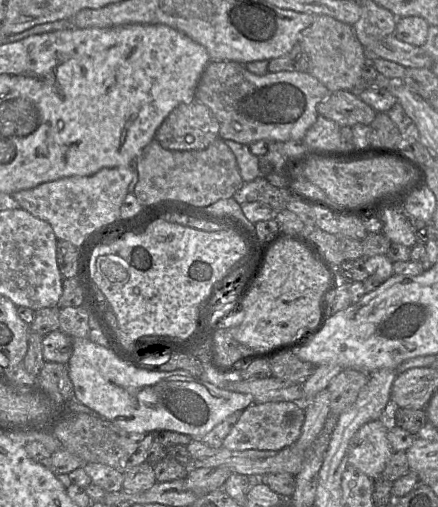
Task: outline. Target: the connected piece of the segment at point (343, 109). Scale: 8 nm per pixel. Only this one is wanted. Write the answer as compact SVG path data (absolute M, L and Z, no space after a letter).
M336 91L317 105L318 115L336 122L339 126L364 124L369 126L376 111L350 91Z

